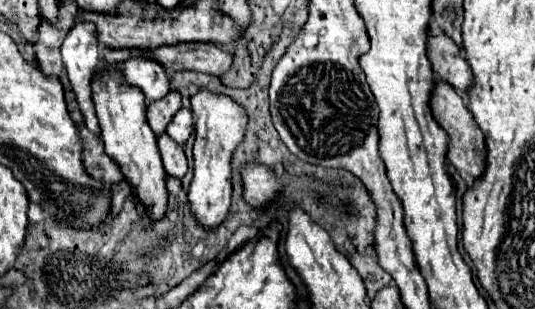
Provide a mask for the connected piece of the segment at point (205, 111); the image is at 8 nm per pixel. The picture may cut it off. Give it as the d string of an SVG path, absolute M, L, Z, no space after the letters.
M200 88L192 98L192 112L196 118L196 142L194 142L194 178L190 184L188 200L192 212L204 226L218 226L230 208L232 196L232 154L244 142L248 114L242 104L232 100L226 94L210 92L208 88Z

